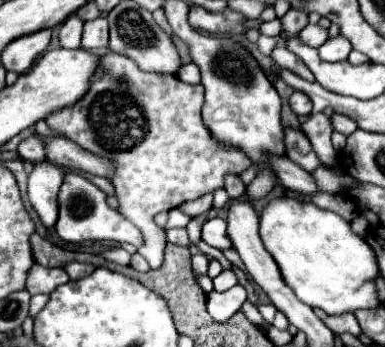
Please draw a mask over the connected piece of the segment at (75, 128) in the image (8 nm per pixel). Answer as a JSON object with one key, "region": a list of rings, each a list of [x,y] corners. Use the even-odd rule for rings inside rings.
{"region":[[[106,51],[104,55],[100,55],[98,69],[90,79],[90,87],[86,95],[80,97],[72,107],[58,109],[46,117],[46,123],[52,129],[64,133],[82,149],[116,161],[116,173],[112,177],[112,185],[120,201],[118,211],[142,231],[144,245],[138,253],[148,261],[152,269],[158,269],[162,265],[164,247],[168,243],[164,229],[160,229],[154,223],[154,215],[158,215],[160,211],[170,211],[186,201],[194,201],[204,193],[222,189],[226,175],[240,175],[252,165],[242,151],[224,149],[220,143],[212,141],[212,135],[206,131],[206,125],[202,123],[200,117],[202,103],[204,103],[202,85],[188,85],[178,77],[144,73],[128,57],[122,57],[114,51]]]}

